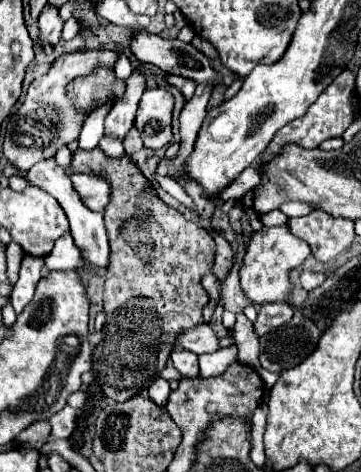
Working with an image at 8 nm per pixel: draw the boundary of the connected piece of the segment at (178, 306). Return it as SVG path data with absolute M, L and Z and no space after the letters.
M77 149L73 153L71 167L73 173L101 173L111 183L111 201L105 207L105 225L111 245L111 259L107 265L107 281L103 293L107 321L101 331L103 337L93 349L93 373L95 381L101 385L103 393L109 399L127 401L139 395L159 377L175 347L175 335L181 329L195 327L201 321L201 309L209 301L209 295L201 285L201 277L213 267L215 241L201 225L163 205L127 155L121 159L111 159L101 149Z

